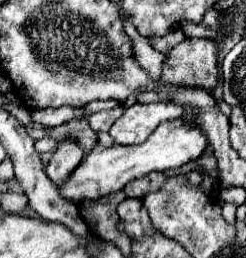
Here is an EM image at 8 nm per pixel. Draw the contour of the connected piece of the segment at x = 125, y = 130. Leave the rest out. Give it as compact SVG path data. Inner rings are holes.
M135 103L113 123L109 135L117 145L139 145L161 121L177 119L187 111L189 107L183 107L179 103Z

